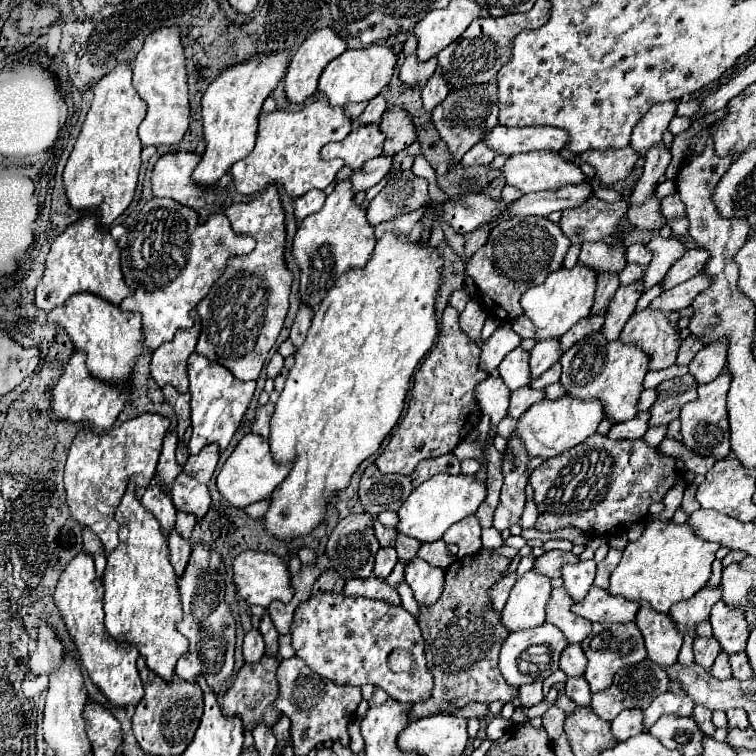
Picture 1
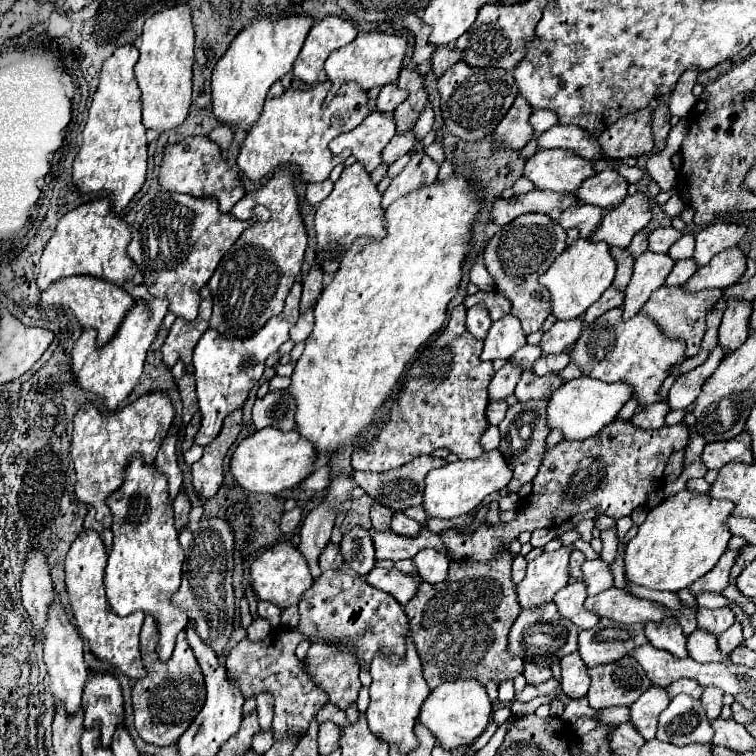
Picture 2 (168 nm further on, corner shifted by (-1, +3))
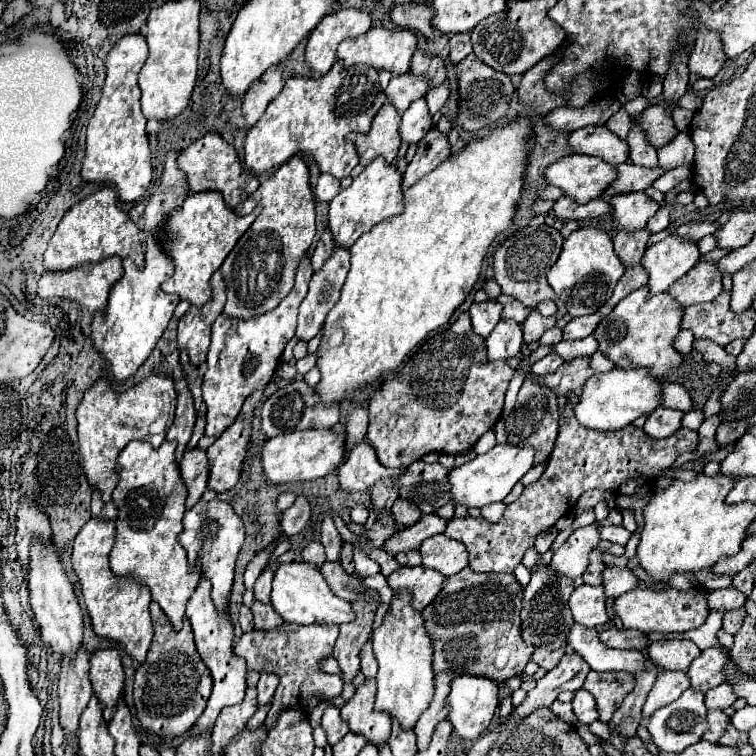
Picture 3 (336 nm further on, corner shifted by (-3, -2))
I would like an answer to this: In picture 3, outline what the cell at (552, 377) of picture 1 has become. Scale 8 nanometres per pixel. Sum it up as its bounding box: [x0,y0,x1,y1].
[531,354,563,374]

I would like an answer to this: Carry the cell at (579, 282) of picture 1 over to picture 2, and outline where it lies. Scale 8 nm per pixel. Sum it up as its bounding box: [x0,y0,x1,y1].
[539,237,617,319]

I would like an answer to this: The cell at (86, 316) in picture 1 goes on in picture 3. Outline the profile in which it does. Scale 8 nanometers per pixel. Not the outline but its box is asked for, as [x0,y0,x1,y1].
[37,256,123,314]

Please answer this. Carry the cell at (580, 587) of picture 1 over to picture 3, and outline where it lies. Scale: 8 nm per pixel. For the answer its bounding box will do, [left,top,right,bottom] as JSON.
[601,568,637,598]

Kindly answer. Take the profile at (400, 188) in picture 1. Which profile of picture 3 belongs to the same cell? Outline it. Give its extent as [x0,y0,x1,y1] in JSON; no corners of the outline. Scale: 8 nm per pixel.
[401,128,449,192]

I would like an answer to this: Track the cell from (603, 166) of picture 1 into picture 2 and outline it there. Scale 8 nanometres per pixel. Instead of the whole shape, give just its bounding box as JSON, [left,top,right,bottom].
[599,107,653,159]

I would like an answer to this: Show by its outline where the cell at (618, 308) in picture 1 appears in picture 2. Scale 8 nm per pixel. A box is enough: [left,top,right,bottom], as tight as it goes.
[623,251,677,319]

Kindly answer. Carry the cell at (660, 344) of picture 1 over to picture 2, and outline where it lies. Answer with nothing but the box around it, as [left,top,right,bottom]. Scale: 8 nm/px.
[643,285,723,357]

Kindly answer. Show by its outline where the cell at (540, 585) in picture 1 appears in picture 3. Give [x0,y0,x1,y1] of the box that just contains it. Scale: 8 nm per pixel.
[551,524,599,578]

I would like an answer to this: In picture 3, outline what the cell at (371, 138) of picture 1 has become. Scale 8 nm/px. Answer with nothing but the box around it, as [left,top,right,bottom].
[349,102,401,166]

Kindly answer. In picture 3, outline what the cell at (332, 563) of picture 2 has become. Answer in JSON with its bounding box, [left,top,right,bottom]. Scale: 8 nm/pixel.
[321,514,341,562]

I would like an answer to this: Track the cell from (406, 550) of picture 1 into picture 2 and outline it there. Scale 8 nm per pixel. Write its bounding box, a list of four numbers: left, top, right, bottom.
[391,511,421,537]

